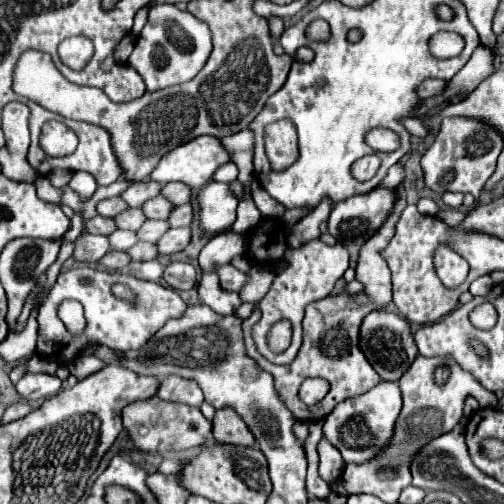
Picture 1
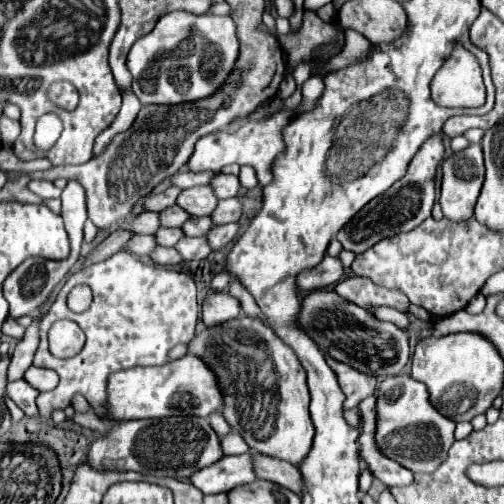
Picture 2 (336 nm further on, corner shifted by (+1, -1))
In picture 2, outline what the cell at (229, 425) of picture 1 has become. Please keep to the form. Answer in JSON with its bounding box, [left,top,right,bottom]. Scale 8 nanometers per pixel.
[255,454,303,494]

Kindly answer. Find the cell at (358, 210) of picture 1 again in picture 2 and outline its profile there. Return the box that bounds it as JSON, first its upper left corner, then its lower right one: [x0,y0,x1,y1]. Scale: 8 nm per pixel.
[337,134,445,254]

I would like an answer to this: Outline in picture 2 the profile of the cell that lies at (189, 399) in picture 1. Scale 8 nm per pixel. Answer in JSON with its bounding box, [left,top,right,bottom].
[209,412,231,436]

